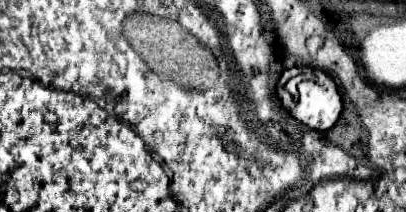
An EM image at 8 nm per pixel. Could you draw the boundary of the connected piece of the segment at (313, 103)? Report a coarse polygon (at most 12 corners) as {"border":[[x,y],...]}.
{"border":[[293,66],[277,80],[277,98],[293,120],[325,132],[343,112],[341,94],[323,70],[299,84],[299,104],[283,90]]}

